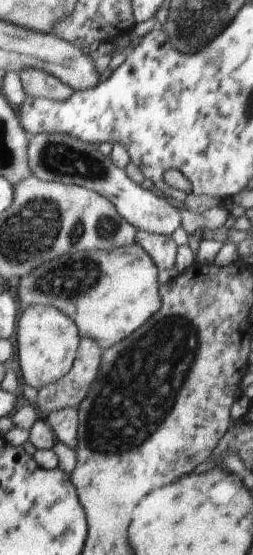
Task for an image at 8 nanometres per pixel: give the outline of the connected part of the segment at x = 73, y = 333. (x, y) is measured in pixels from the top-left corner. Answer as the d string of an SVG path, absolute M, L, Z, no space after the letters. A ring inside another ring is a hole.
M47 305L25 308L18 319L16 335L22 381L37 390L62 379L70 371L81 339L77 322L56 307Z

